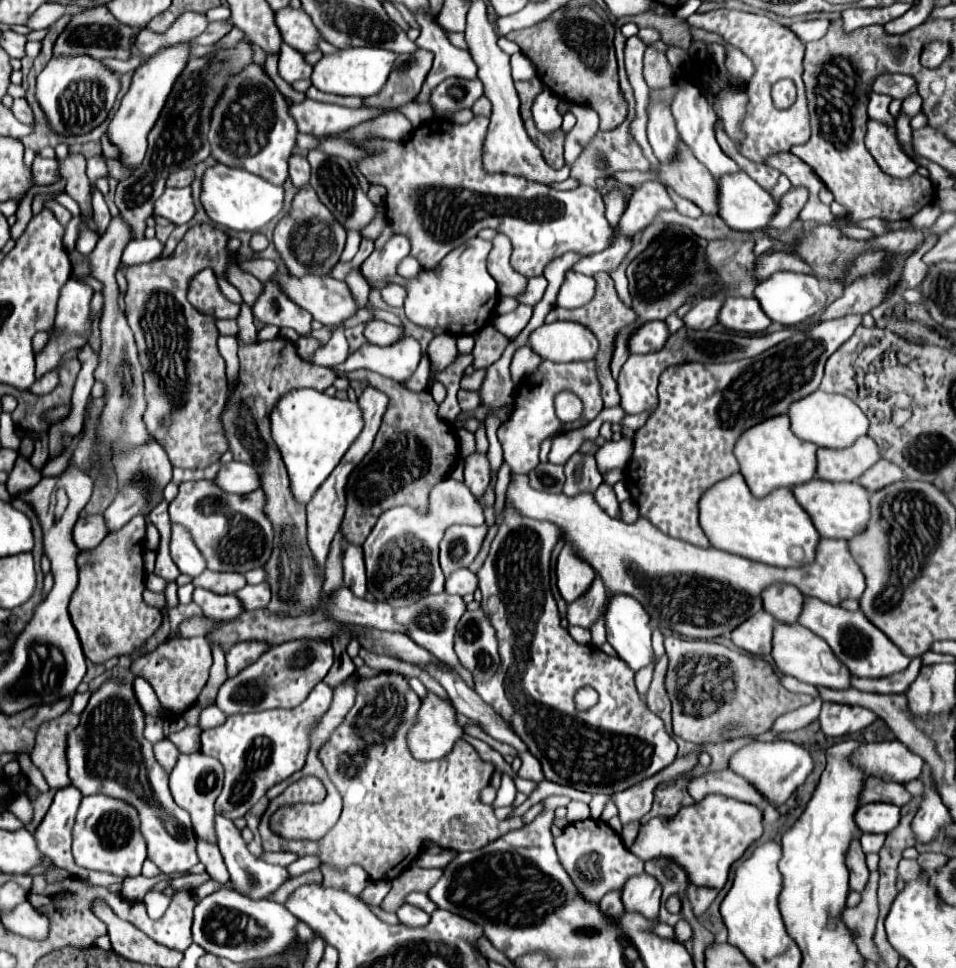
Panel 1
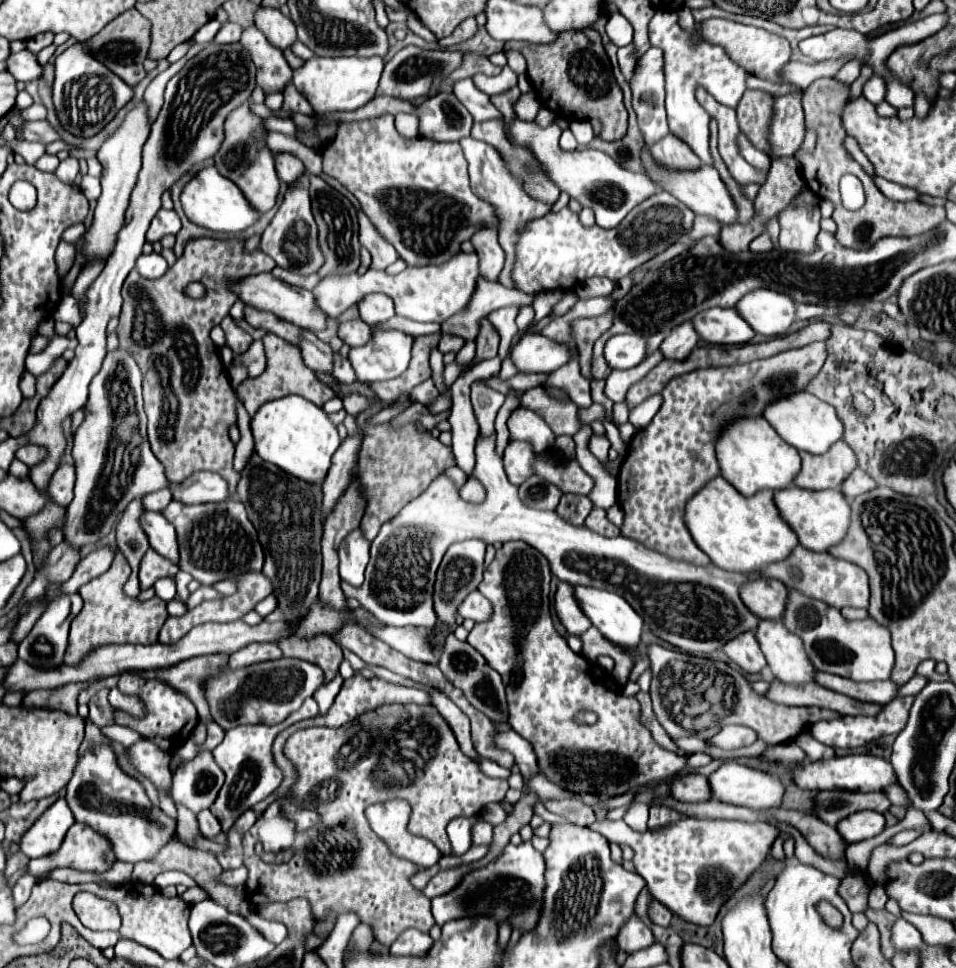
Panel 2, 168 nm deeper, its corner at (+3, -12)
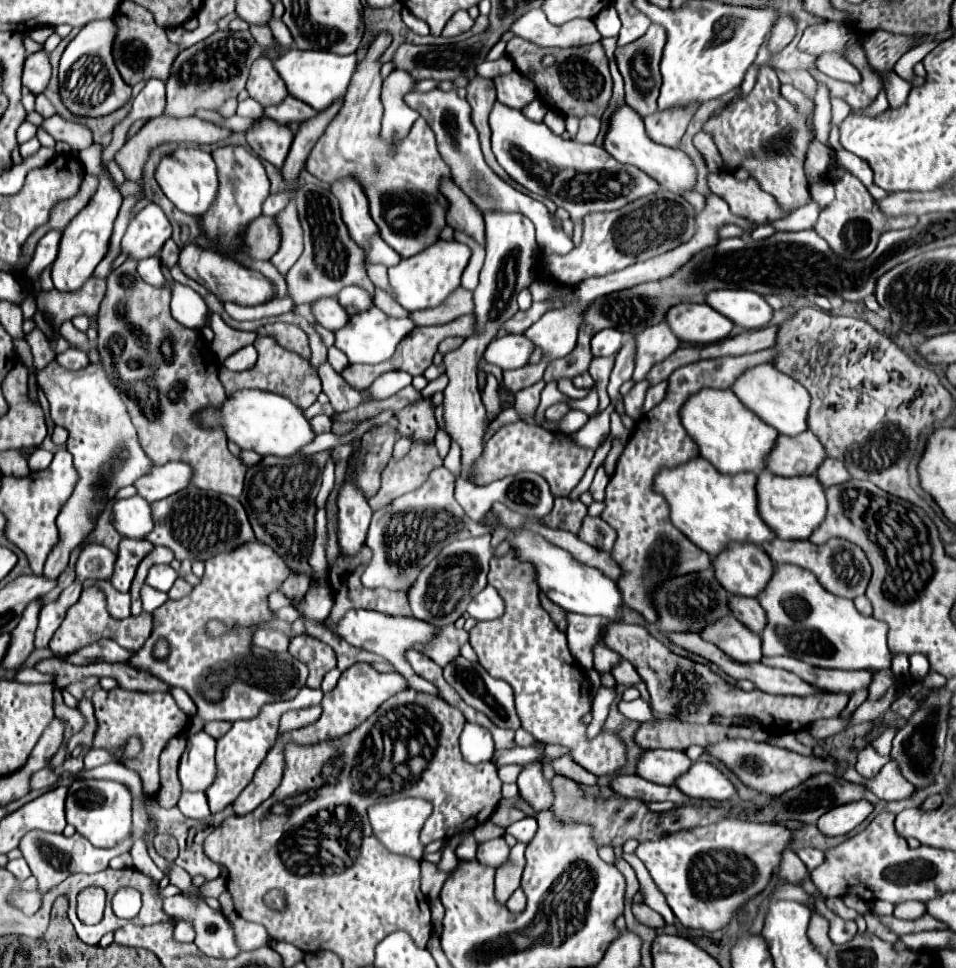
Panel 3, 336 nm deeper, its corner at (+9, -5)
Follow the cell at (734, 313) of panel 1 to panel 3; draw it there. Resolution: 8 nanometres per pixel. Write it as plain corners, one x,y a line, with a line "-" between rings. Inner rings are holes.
682,303
678,307
670,307
666,323
674,331
674,335
678,335
680,341
698,345
722,341
734,327
728,317
720,315
712,307
706,307
704,303

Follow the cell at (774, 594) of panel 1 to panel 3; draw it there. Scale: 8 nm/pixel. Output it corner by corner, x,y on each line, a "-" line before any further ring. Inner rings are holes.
750,543
722,551
722,555
712,559
712,567
718,575
718,583
722,583
726,591
744,597
756,597
774,573
774,565
766,551
750,547

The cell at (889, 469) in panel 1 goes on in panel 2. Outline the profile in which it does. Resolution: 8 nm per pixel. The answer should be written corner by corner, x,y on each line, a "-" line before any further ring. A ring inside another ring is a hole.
856,468
846,480
844,480
844,484
842,484
842,494
848,498
848,500
852,500
852,498
856,498
856,496
860,496
860,494
864,494
864,492
868,492
868,490
874,490
878,484
876,484
876,480
870,476
870,474
864,474
864,470
860,470
860,468

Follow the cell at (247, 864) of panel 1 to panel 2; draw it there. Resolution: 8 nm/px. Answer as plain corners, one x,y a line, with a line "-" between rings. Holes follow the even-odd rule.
204,810
204,812
200,812
198,814
198,824
200,824
200,832
202,832
202,836
204,838
208,838
208,840
212,840
216,834
220,834
220,822
212,816
212,812
210,810

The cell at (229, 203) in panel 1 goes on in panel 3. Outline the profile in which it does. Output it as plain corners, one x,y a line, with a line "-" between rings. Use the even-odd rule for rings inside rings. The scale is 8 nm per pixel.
180,147
172,151
168,157
162,157
162,161
156,167
156,181
164,195
184,213
188,215
202,215
208,211
216,197
218,189
218,173
216,173
216,163
210,153
196,149
196,147

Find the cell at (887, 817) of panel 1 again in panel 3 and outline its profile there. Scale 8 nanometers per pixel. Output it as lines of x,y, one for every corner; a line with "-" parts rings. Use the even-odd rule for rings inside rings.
860,799
858,803
846,803
842,807
832,807
830,811
826,811
826,815
822,815
822,819
818,819
818,829
824,835
846,835
852,829
856,829
870,813
872,813
872,803
868,803
866,799

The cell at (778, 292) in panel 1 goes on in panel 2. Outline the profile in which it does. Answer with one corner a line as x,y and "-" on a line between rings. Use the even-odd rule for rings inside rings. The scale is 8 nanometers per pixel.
754,290
746,294
736,310
742,318
764,336
784,336
792,322
796,320
796,302
788,294
778,294
776,290

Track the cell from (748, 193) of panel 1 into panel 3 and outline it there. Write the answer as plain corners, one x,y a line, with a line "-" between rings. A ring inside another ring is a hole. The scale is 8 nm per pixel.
622,105
618,109
614,109
614,115
610,115
610,127
606,131
606,139
602,141
602,147
620,163
626,165
634,165
638,169
642,169
644,173
648,173
650,177
654,177
664,189
672,191
672,193
684,193
684,191
692,191
694,183
696,183
696,169
692,165
692,161
686,157
686,153
682,153
680,149
672,149
672,147
664,147
654,143
646,131
644,131
644,121
642,117
628,105

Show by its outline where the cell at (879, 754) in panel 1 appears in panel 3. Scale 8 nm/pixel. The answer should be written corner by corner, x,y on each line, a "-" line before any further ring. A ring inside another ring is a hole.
724,739
722,743
712,743
710,747
704,747
706,753
722,761
732,773
750,789
766,795
782,795
788,789
800,785
804,779
816,775
816,773
834,773
834,765
820,757
802,757
794,751
770,745
770,743
756,743
746,739

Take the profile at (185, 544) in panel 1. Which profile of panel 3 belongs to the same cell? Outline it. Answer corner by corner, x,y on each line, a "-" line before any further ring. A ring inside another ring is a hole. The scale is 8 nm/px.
140,495
114,501
112,525
124,537
140,539
140,537
148,535
154,527
150,505

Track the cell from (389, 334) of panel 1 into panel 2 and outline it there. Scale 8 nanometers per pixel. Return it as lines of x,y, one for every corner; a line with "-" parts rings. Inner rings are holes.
352,320
352,322
342,322
338,328
338,336
350,346
358,348
370,342
372,338
372,326
368,326
362,320

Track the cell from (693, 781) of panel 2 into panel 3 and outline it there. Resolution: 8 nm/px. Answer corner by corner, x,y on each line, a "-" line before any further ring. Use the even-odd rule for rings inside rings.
648,749
638,757
636,775
658,785
674,785
678,775
690,769
692,761
684,751
670,749

